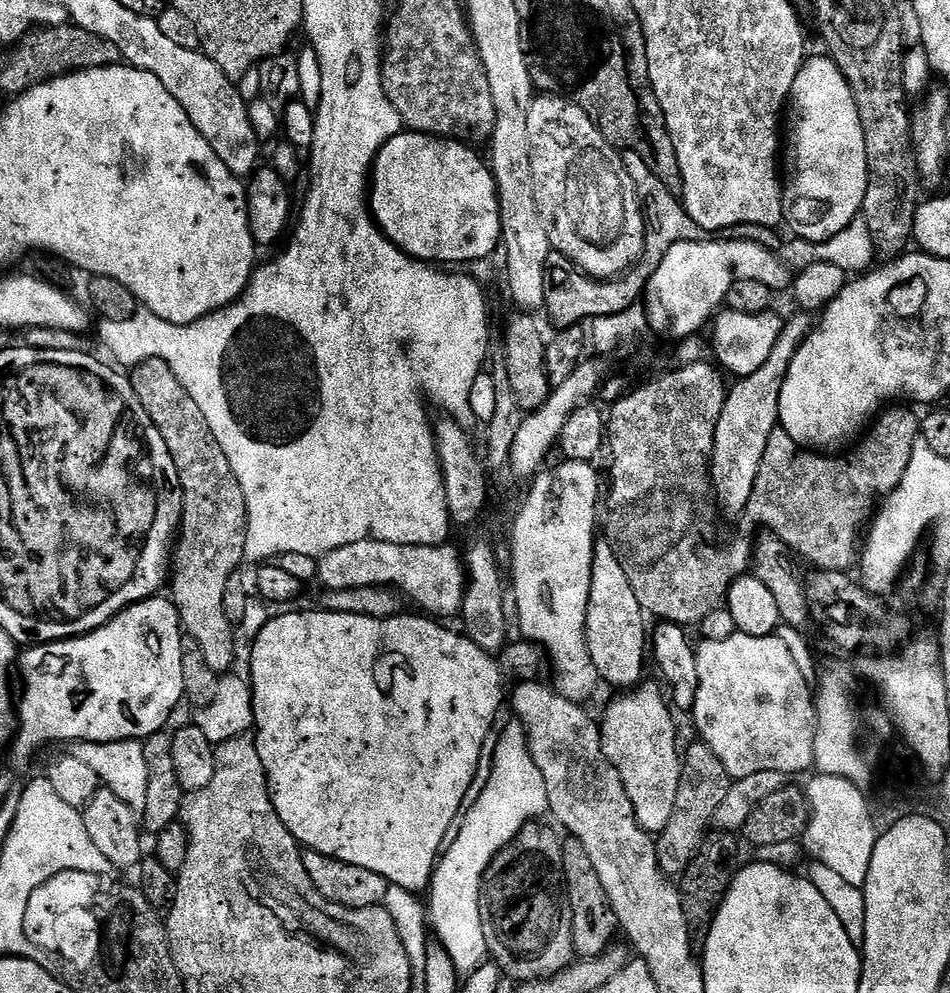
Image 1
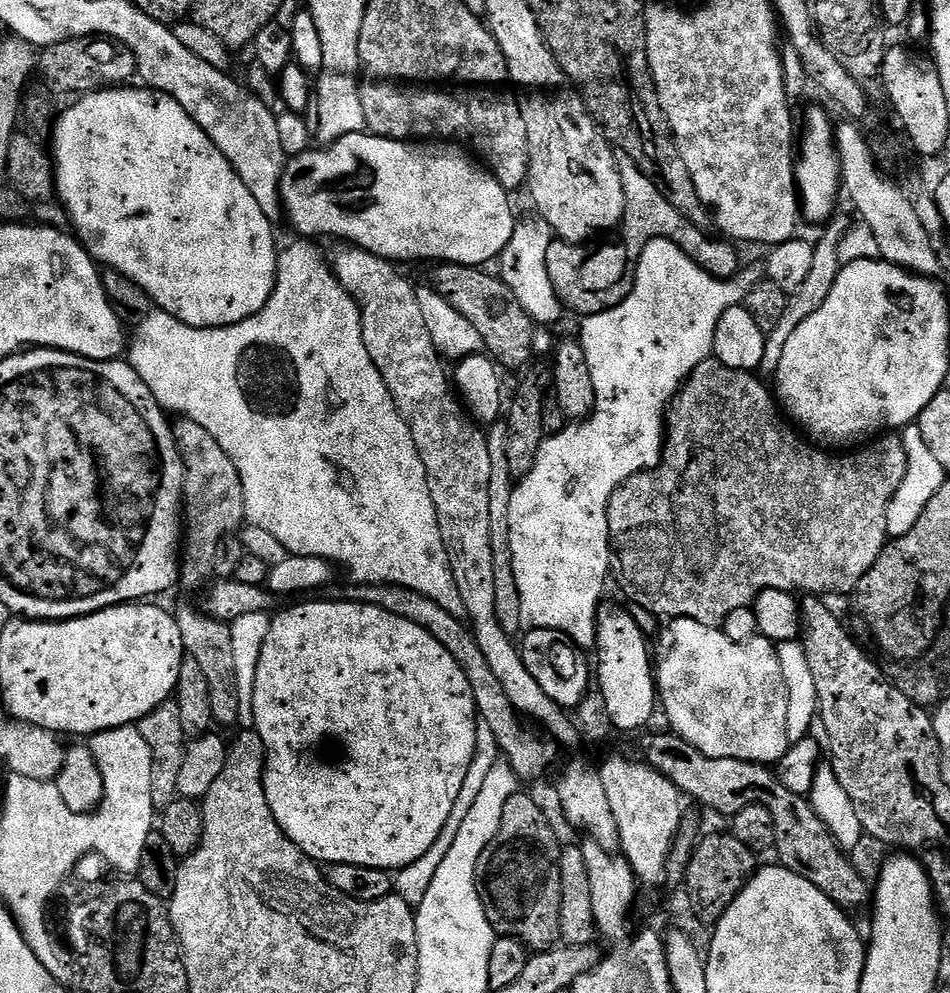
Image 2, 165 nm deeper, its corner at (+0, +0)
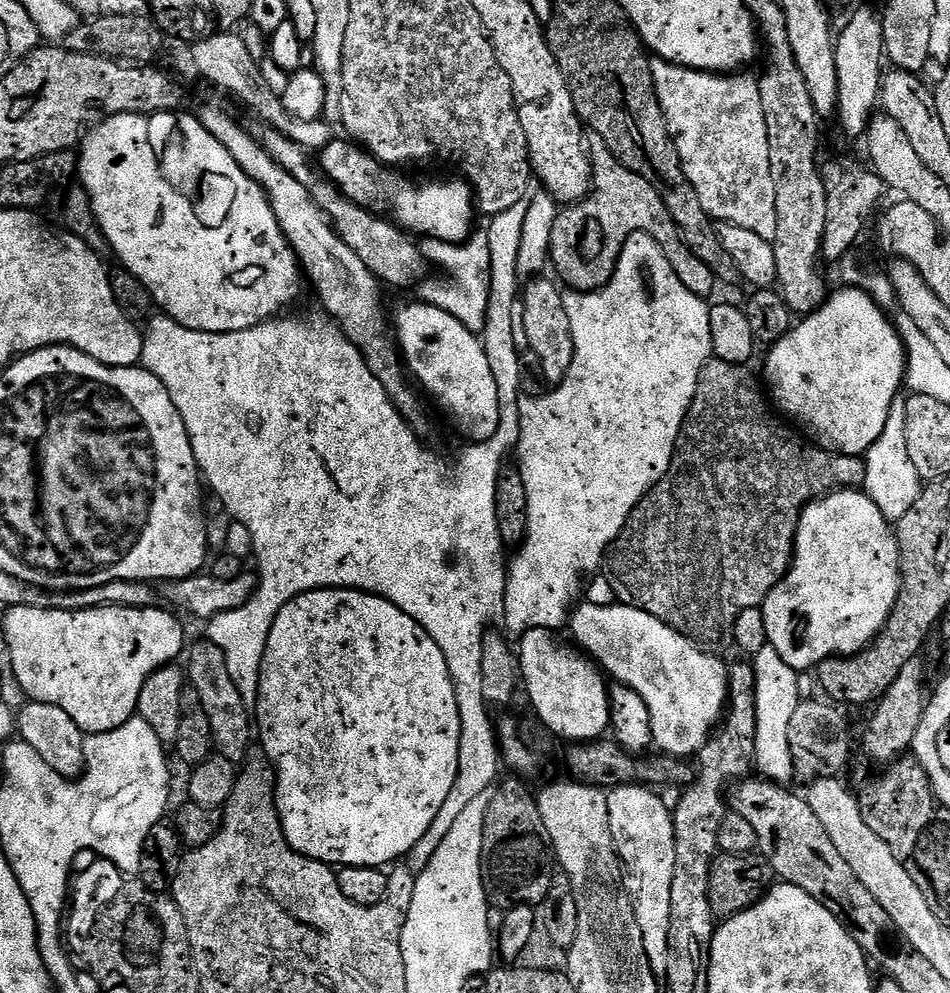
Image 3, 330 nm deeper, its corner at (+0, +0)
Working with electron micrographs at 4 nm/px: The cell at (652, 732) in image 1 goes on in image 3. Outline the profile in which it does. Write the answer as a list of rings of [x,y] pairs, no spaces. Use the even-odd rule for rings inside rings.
[[[621,784],[608,792],[610,834],[624,870],[624,886],[634,906],[634,916],[642,929],[642,944],[657,977],[667,977],[670,966],[670,889],[674,886],[674,822],[672,808],[655,796],[651,787],[642,784]]]

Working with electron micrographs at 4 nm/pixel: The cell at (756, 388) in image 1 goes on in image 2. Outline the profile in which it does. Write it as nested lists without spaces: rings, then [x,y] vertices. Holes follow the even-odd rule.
[[[837,215],[833,217],[822,230],[824,231],[820,240],[816,240],[813,248],[814,259],[813,265],[810,266],[809,277],[805,282],[802,282],[802,286],[799,290],[791,293],[788,298],[785,313],[782,314],[781,321],[771,332],[765,335],[764,348],[762,362],[760,363],[758,372],[761,377],[770,378],[773,377],[776,372],[779,363],[782,360],[783,351],[786,350],[786,344],[790,340],[795,330],[798,330],[798,326],[810,318],[814,311],[818,310],[822,306],[823,302],[826,302],[827,295],[830,294],[830,290],[834,288],[834,282],[837,281],[837,276],[841,270],[840,263],[840,246],[841,240],[851,228],[851,221],[846,220],[844,217]]]

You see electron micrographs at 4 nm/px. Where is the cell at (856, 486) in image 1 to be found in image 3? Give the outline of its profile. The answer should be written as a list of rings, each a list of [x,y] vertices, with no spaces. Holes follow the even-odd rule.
[[[715,358],[708,361],[708,365],[704,367],[698,378],[698,390],[694,394],[694,402],[690,406],[688,417],[684,419],[670,470],[645,494],[642,502],[638,502],[626,526],[620,531],[620,536],[612,541],[606,553],[606,563],[602,568],[603,575],[608,575],[608,584],[612,587],[613,594],[616,595],[613,597],[619,603],[628,604],[631,608],[637,608],[666,622],[666,626],[678,630],[683,636],[696,641],[708,650],[720,650],[716,648],[722,647],[726,642],[728,644],[735,634],[735,620],[738,616],[744,610],[761,607],[764,599],[770,594],[770,590],[778,586],[780,579],[791,568],[792,553],[796,551],[796,531],[804,507],[820,499],[821,496],[828,495],[829,492],[859,489],[864,482],[864,462],[861,457],[838,456],[835,452],[828,452],[825,448],[817,448],[799,431],[789,427],[770,407],[761,381],[759,384],[752,377],[750,369],[751,367],[742,364],[731,364]]]

